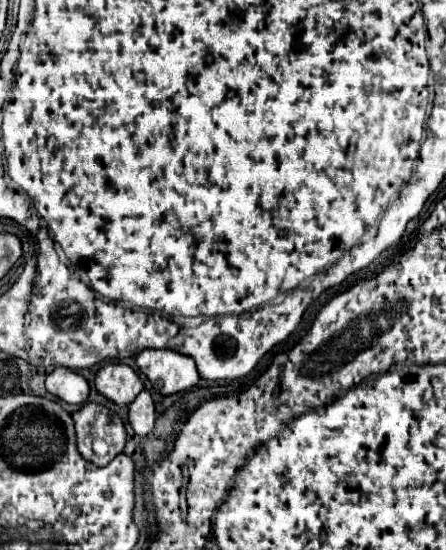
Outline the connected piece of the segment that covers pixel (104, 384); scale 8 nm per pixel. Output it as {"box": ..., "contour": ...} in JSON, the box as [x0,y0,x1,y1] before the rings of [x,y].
{"box":[94,364,144,406],"contour":[[[126,364],[102,366],[94,378],[94,386],[104,398],[118,406],[130,406],[144,388],[138,374]]]}

